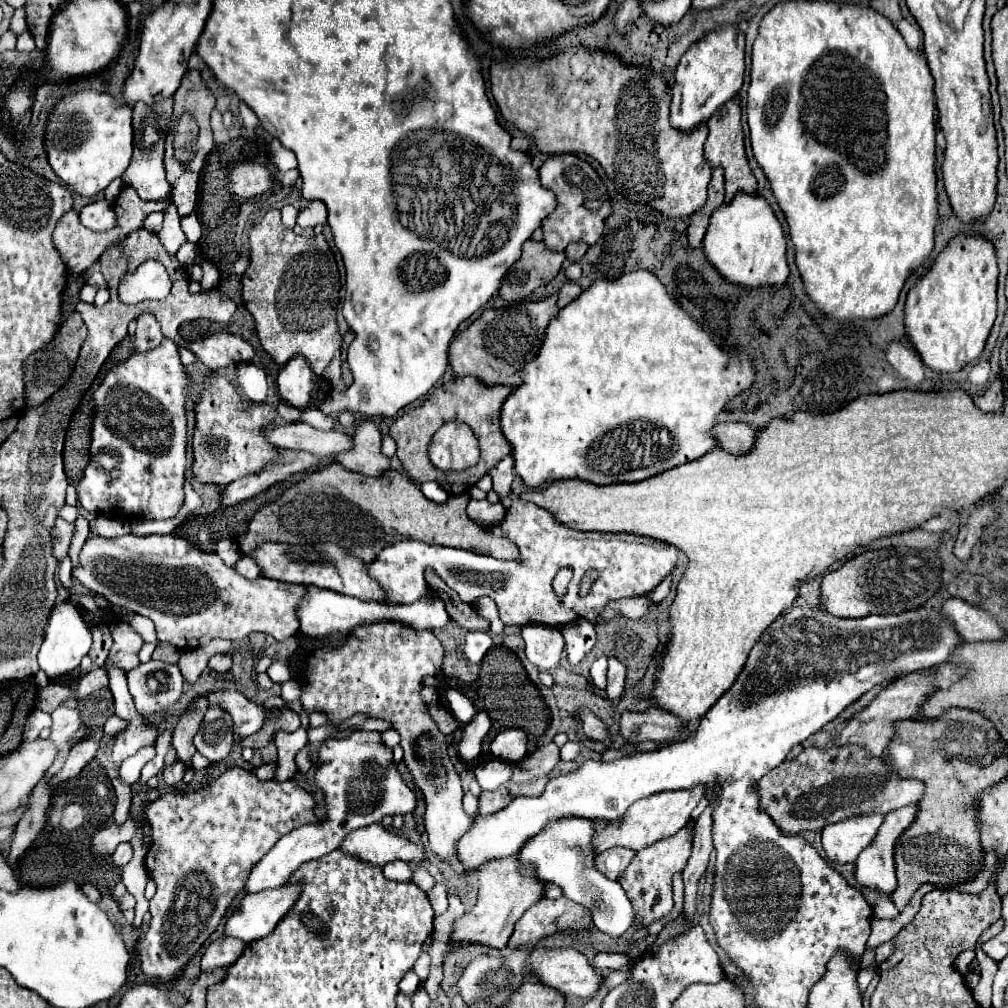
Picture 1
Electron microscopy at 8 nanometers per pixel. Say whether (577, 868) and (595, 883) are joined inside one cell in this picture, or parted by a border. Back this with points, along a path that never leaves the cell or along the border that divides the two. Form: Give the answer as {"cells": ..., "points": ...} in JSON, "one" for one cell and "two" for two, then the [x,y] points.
{"cells":"one","points":[[584,875]]}

